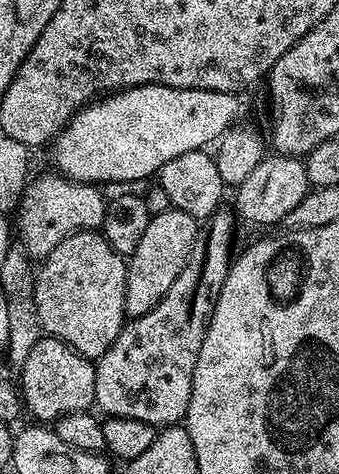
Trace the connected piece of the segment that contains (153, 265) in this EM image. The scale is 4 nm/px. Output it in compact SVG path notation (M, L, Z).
M170 208L152 216L149 227L145 227L145 235L141 235L141 243L137 243L127 261L125 307L128 318L134 319L153 311L153 307L157 307L157 303L165 299L165 291L169 291L169 287L173 287L173 282L177 280L177 275L181 275L200 235L200 222L193 215L185 215L185 211L180 209Z

